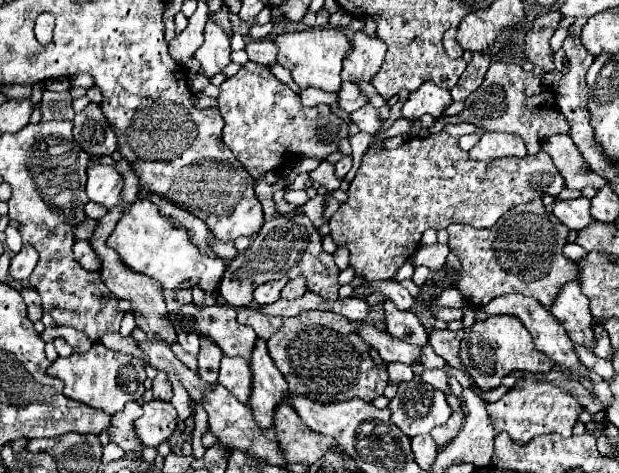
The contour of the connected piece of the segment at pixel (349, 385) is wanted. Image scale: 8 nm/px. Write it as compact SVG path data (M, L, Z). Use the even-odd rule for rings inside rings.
M383 301L377 305L371 305L373 319L365 321L349 321L343 315L329 313L329 311L305 311L297 317L283 319L281 329L267 341L267 351L277 365L277 369L285 375L289 383L289 393L291 395L305 395L307 399L313 399L317 403L337 403L337 401L349 401L349 399L363 399L363 401L373 401L375 397L383 395L383 389L389 383L389 373L387 365L381 363L377 365L371 357L371 347L359 337L359 327L363 323L373 325L379 331L385 331L385 311L383 311Z

